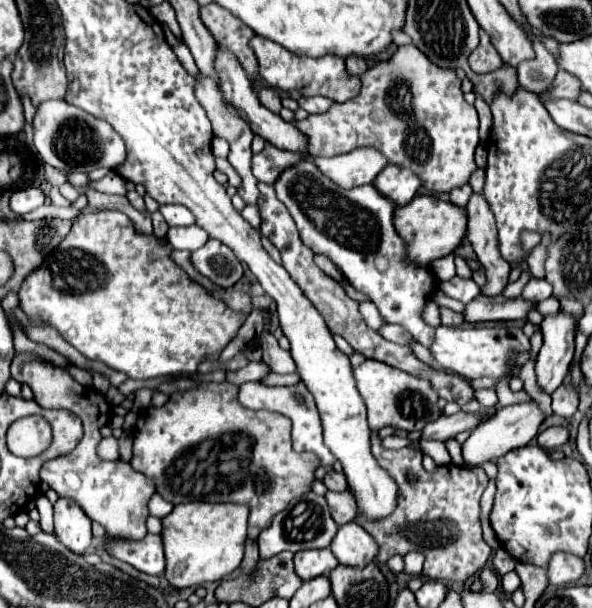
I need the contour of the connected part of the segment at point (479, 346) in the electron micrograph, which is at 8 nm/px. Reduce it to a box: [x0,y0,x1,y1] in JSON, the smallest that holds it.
[428,325,530,379]

